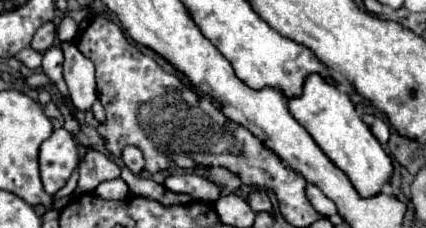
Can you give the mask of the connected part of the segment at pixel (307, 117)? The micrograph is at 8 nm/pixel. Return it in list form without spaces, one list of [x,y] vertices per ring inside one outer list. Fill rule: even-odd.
[[[310,75],[304,83],[302,97],[290,99],[288,109],[292,117],[296,117],[296,121],[300,121],[300,125],[312,133],[312,137],[316,137],[316,145],[320,145],[320,149],[324,149],[324,153],[328,153],[328,157],[332,157],[332,161],[336,161],[336,165],[348,173],[348,179],[352,185],[356,185],[360,197],[376,197],[376,193],[390,183],[394,173],[392,159],[386,155],[368,125],[360,119],[350,97],[336,85],[328,85],[320,75]]]

